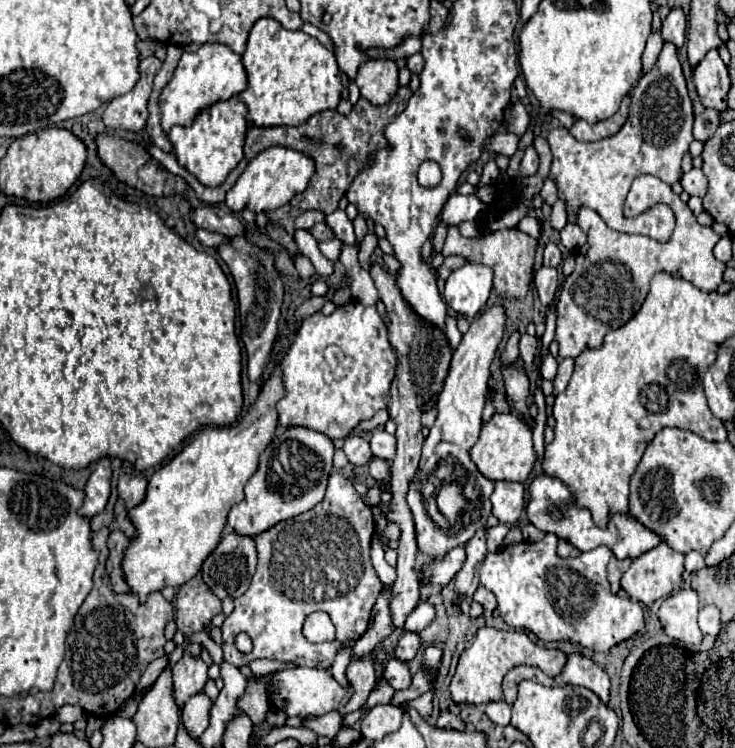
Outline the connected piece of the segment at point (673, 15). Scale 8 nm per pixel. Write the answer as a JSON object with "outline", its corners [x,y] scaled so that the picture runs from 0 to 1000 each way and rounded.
{"outline":[[[925,9],[912,12],[909,23],[901,31],[901,49],[903,55],[914,55],[922,66],[933,55],[933,20]]]}

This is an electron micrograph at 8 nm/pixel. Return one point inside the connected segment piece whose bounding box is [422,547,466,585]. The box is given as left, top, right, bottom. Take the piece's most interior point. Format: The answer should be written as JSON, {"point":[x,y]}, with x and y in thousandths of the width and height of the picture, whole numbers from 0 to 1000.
{"point":[599,765]}

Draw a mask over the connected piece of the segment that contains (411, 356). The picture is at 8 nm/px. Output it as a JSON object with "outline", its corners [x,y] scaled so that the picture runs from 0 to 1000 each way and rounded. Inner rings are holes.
{"outline":[[[506,352],[503,354],[503,370],[514,386],[517,402],[525,408],[528,416],[528,456],[533,461],[536,475],[541,477],[539,488],[539,501],[531,517],[531,539],[528,539],[528,552],[531,560],[539,563],[539,587],[541,587],[541,603],[539,611],[533,614],[533,638],[531,638],[531,659],[533,667],[531,672],[517,672],[517,686],[528,694],[536,697],[544,705],[544,721],[541,721],[541,753],[539,753],[539,777],[536,777],[536,793],[533,793],[533,833],[536,838],[550,838],[552,825],[569,806],[569,785],[571,774],[563,761],[566,750],[566,718],[563,718],[563,694],[558,686],[558,678],[552,672],[552,656],[558,643],[563,640],[569,630],[569,616],[571,616],[571,600],[577,592],[577,582],[571,579],[571,555],[574,555],[574,541],[580,541],[604,515],[604,507],[610,501],[612,480],[615,480],[615,464],[612,456],[604,445],[604,440],[571,426],[561,410],[555,410],[555,402],[544,394],[544,384],[539,384],[539,370],[531,368],[520,354]]]}

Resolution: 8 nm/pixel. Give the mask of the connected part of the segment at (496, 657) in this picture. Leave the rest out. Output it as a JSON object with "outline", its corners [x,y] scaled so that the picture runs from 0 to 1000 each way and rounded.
{"outline":[[[667,838],[650,841],[648,852],[642,854],[642,862],[637,862],[623,884],[620,900],[612,913],[612,926],[618,940],[639,940],[639,943],[663,941],[667,937],[683,934],[683,905],[702,889],[724,889],[735,892],[746,905],[762,902],[765,892],[770,886],[770,876],[759,868],[740,868],[729,862],[716,846],[694,846],[694,844],[678,844]]]}

